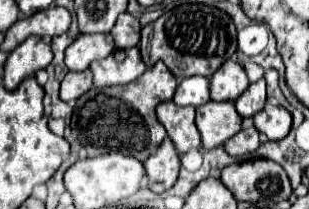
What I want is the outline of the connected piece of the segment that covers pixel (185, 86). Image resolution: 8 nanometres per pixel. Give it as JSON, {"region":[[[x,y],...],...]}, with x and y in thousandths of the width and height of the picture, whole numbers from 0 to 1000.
{"region":[[[612,368],[579,397],[560,483],[573,502],[663,502],[676,483],[676,378],[663,368]]]}

